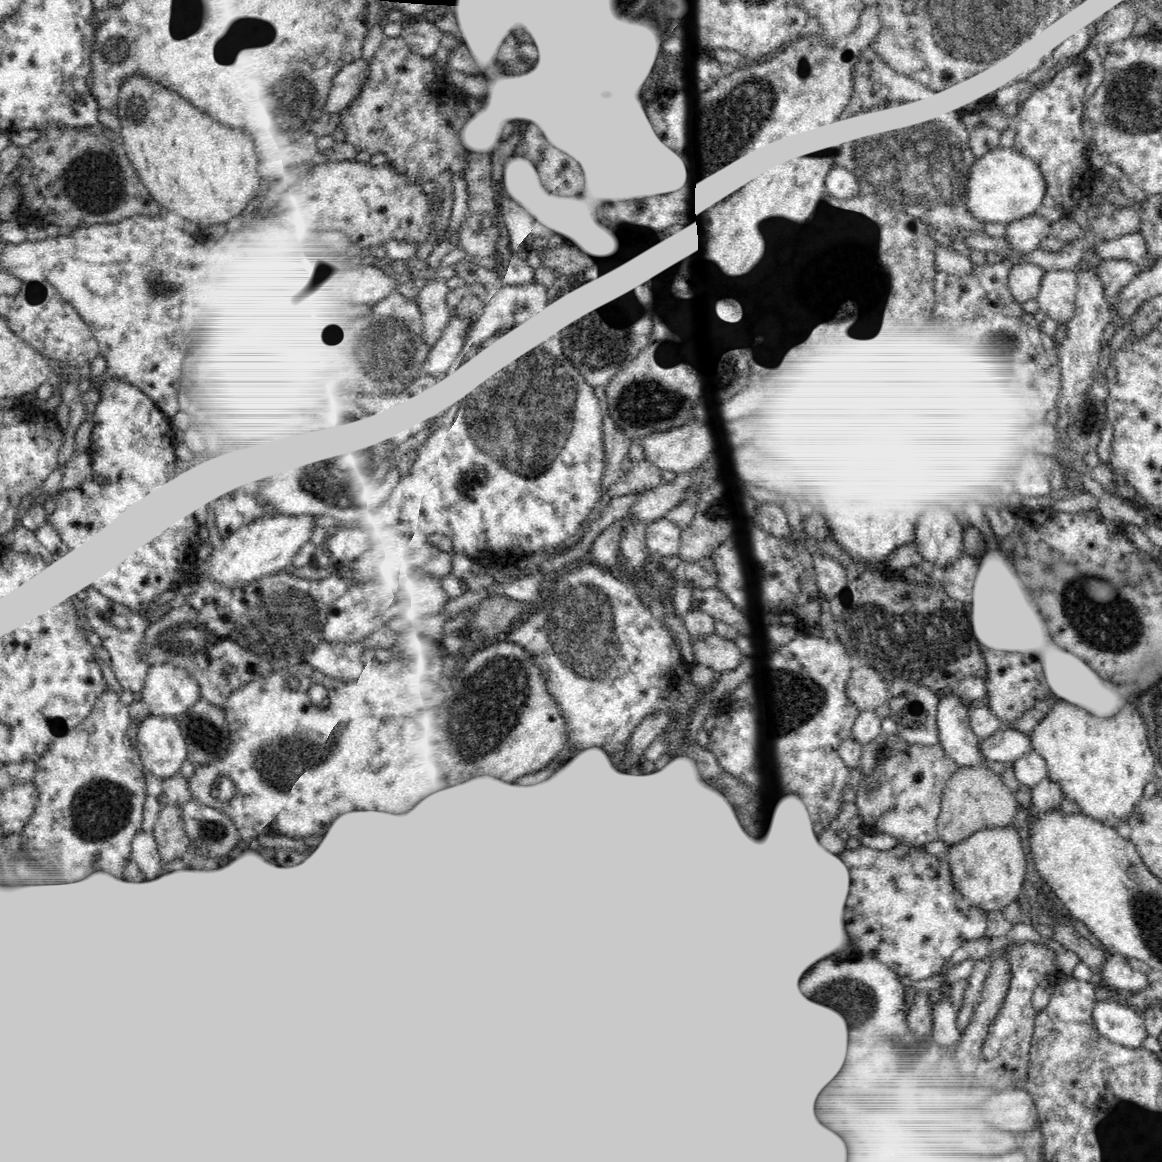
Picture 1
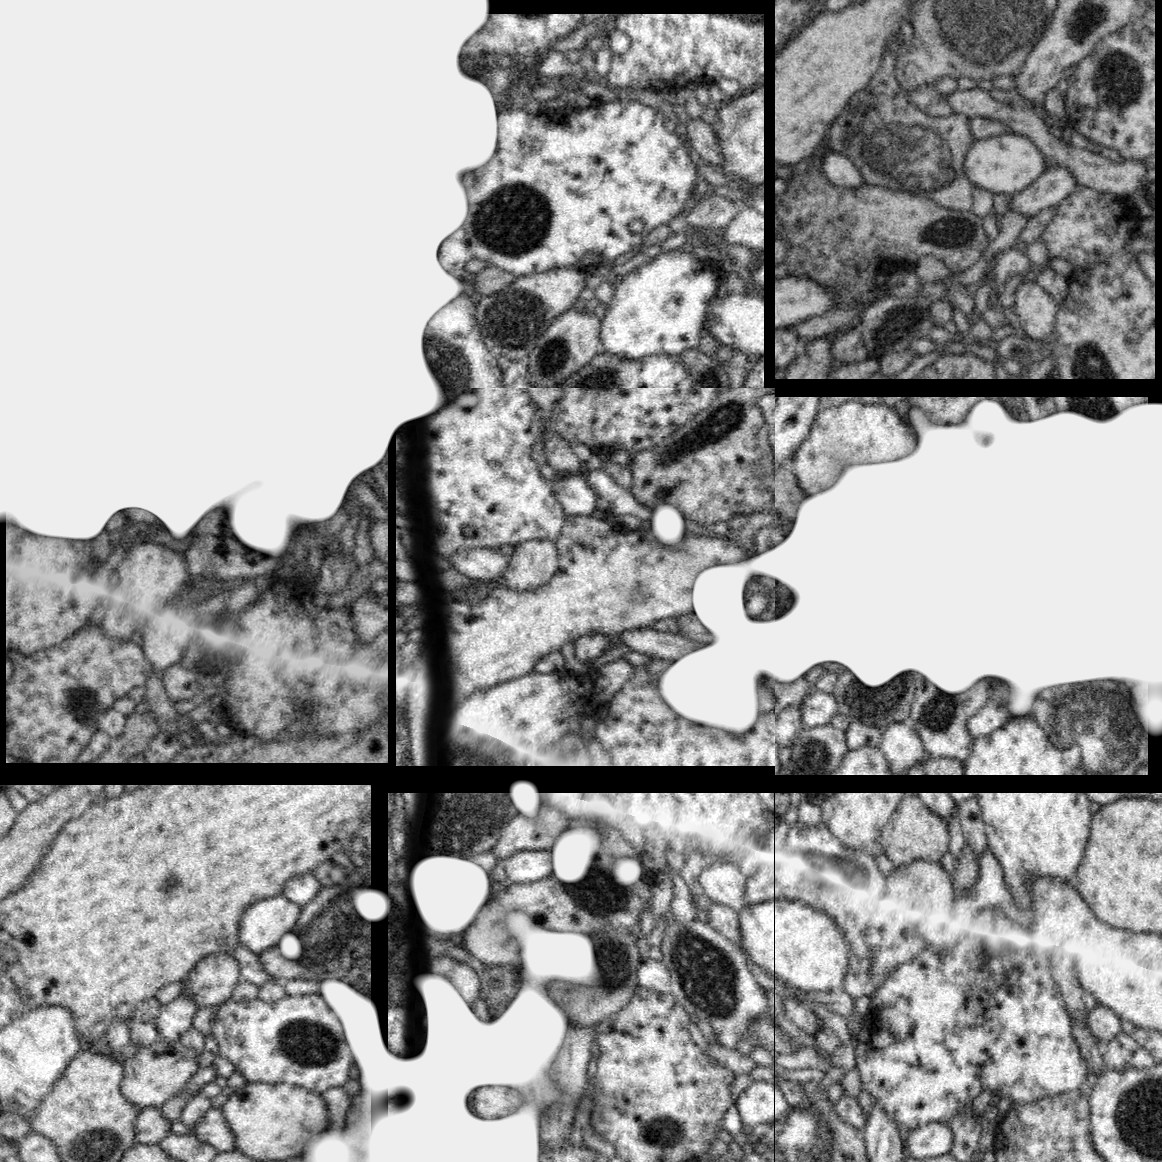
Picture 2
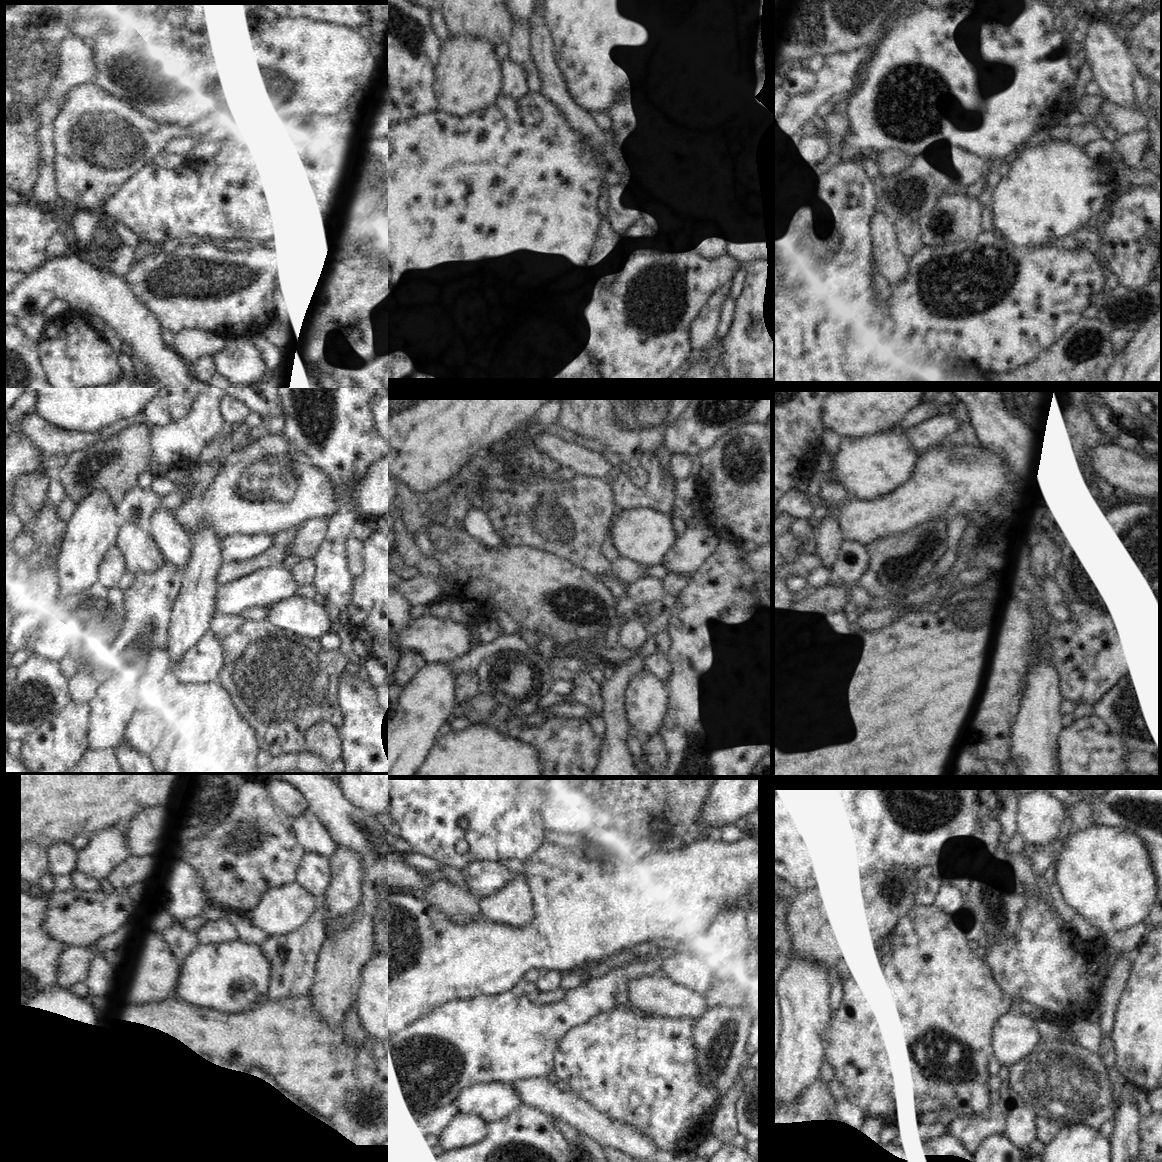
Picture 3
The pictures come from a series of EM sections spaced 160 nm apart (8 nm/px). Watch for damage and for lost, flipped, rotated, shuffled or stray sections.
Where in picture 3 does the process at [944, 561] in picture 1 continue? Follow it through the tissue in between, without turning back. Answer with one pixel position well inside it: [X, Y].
[94, 528]

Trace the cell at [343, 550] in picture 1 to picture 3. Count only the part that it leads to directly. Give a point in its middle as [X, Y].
[241, 363]

